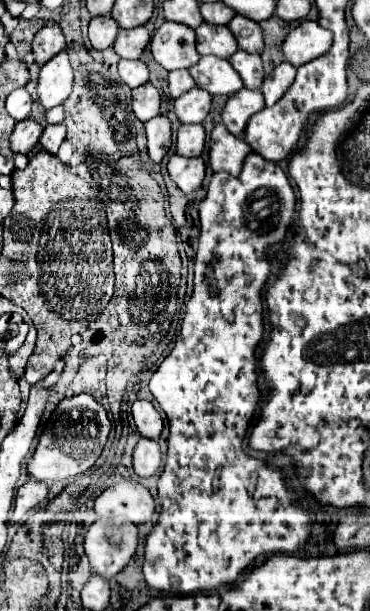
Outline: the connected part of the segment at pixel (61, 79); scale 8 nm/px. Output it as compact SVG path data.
M62 50L40 68L36 90L38 90L38 100L44 106L44 110L64 104L64 100L68 98L72 90L72 80L74 80L72 66L70 66L66 50Z

